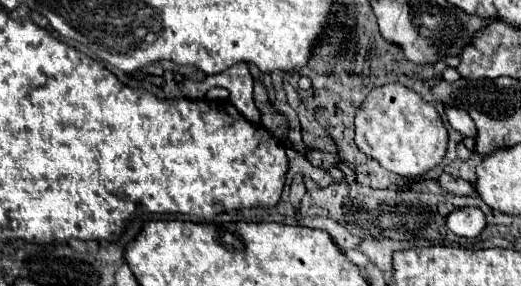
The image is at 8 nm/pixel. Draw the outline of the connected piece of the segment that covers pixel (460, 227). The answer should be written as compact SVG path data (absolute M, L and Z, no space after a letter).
M460 207L460 209L454 209L446 217L446 227L454 235L468 237L468 239L480 235L480 231L484 229L484 225L486 225L484 213L480 209L476 209L476 207Z

